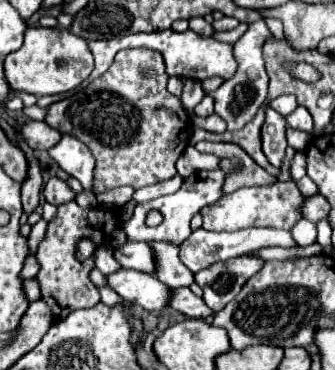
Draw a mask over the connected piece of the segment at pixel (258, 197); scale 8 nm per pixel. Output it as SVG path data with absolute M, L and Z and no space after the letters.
M276 181L266 187L242 187L220 201L204 207L200 213L204 217L204 229L208 231L236 231L244 227L276 227L290 229L300 219L300 205L304 195L298 191L294 181Z

